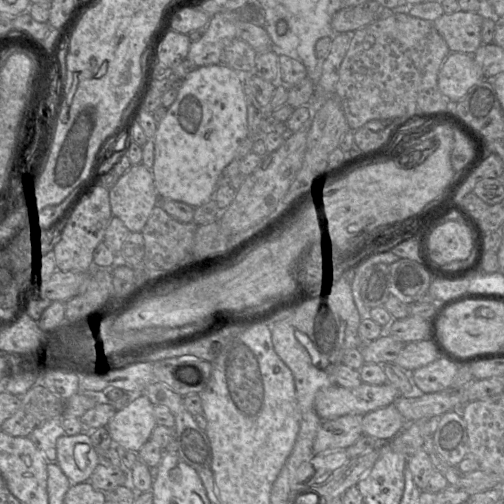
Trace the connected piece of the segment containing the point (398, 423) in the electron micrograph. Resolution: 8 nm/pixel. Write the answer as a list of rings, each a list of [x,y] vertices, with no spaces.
[[[393,404],[364,414],[362,420],[363,435],[381,440],[391,440],[406,426],[407,422]]]

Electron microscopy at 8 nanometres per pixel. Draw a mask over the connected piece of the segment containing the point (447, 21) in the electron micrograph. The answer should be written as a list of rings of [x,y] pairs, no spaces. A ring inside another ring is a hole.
[[[458,11],[433,21],[450,52],[474,54],[482,46],[481,27],[484,16],[479,12]]]

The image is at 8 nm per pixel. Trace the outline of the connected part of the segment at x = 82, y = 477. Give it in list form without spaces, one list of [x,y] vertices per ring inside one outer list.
[[[89,432],[59,437],[56,441],[55,463],[69,479],[71,485],[88,481],[99,464],[99,455]]]

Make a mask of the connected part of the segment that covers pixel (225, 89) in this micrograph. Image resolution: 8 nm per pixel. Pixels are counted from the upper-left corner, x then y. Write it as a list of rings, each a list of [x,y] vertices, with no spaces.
[[[224,64],[201,66],[179,85],[178,95],[158,123],[154,136],[154,163],[151,172],[161,199],[183,202],[196,208],[212,199],[222,170],[235,159],[240,143],[248,135],[247,104],[242,76]]]

